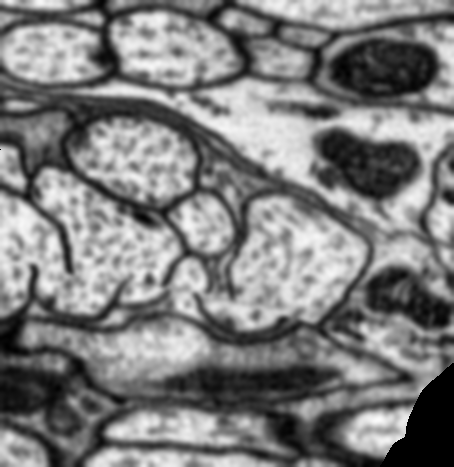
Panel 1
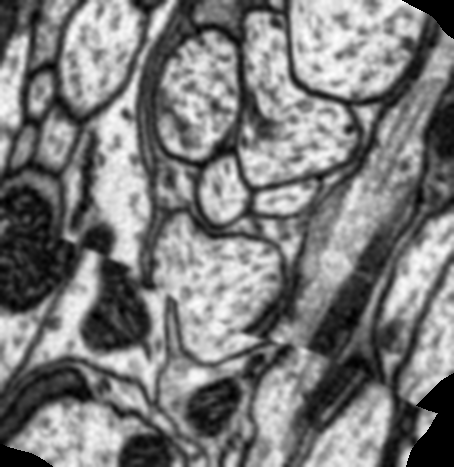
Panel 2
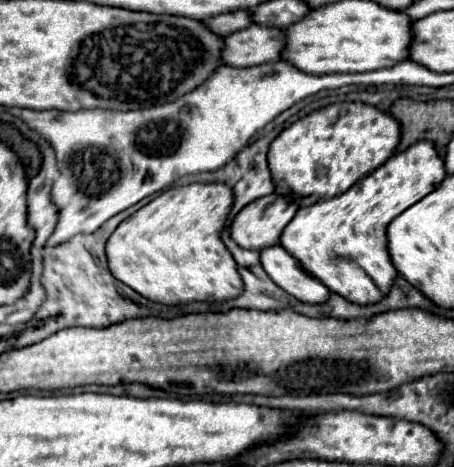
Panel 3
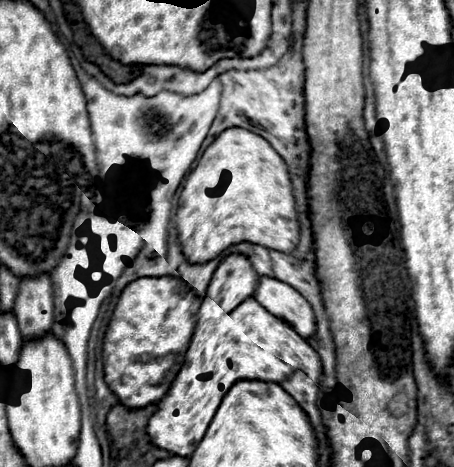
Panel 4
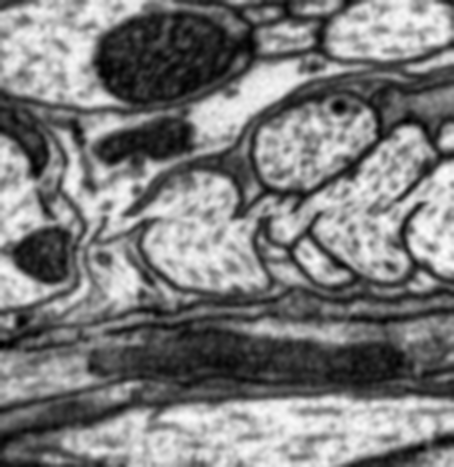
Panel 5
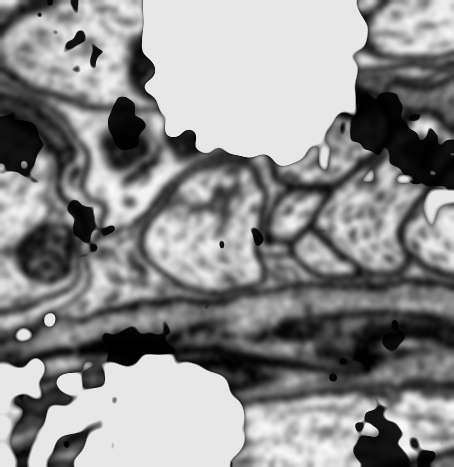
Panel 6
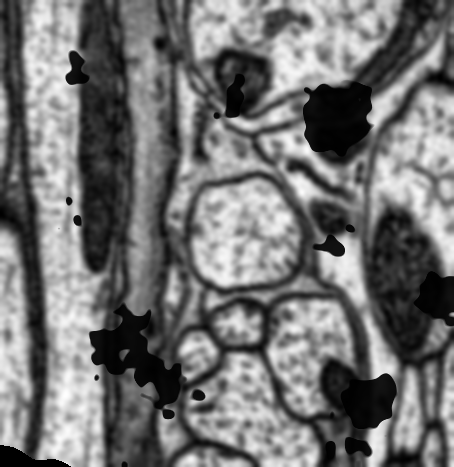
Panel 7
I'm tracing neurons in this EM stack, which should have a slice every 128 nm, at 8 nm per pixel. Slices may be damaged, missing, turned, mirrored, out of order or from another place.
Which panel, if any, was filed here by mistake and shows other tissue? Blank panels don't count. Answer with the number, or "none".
none

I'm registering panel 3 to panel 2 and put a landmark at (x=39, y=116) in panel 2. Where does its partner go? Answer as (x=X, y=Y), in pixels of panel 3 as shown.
(x=235, y=25)

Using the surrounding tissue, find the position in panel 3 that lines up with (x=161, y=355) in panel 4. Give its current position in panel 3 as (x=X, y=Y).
(x=346, y=157)

